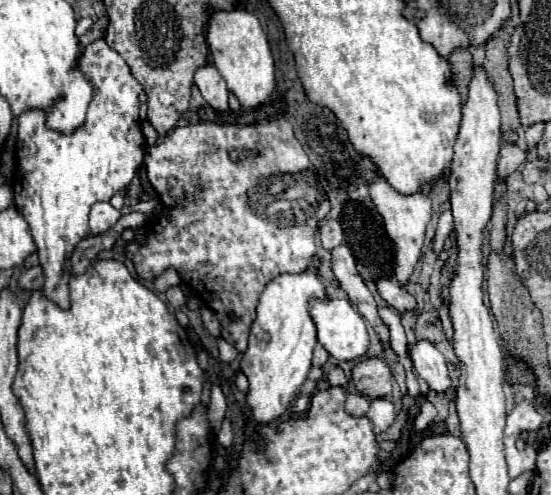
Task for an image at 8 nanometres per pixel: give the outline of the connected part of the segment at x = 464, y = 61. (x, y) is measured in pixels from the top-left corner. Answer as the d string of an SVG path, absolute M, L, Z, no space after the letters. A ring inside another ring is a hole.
M455 49L451 55L449 55L449 65L453 69L453 75L451 75L451 83L457 87L457 91L461 93L461 99L465 103L467 99L467 87L469 87L469 81L473 77L473 61L471 61L471 53L467 49Z

